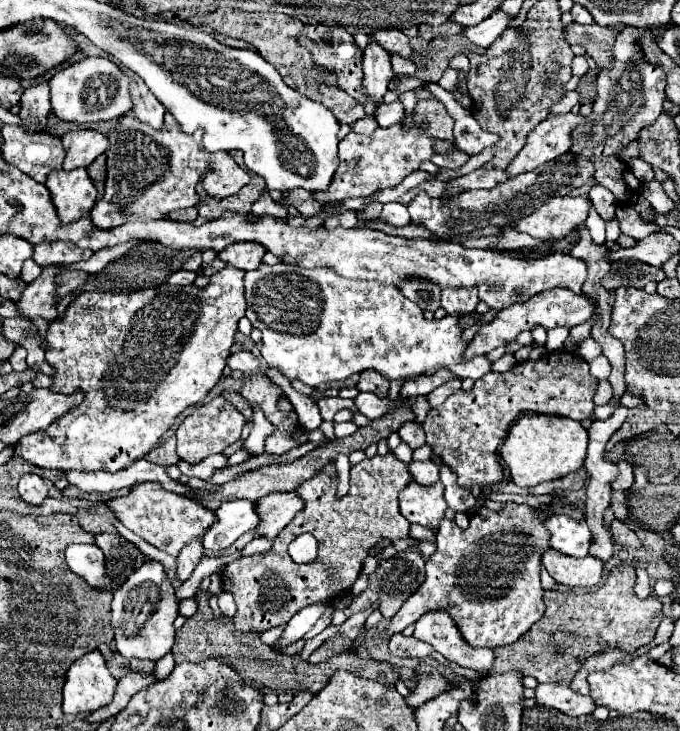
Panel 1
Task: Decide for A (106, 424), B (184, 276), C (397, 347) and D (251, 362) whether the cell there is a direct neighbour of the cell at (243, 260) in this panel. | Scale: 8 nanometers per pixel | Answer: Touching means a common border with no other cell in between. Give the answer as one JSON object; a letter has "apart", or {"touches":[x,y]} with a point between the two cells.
{"A":{"touches":[236,267]},"B":"apart","C":{"touches":[253,269]},"D":"apart"}

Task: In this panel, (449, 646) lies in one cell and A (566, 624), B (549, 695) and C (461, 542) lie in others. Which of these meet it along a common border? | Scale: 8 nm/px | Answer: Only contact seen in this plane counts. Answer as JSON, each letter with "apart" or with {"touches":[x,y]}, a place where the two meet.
{"A":{"touches":[492,661]},"B":"apart","C":{"touches":[456,626]}}

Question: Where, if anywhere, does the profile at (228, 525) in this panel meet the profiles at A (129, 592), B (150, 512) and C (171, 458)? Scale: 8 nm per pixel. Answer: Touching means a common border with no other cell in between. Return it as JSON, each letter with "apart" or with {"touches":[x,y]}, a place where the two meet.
{"A":"apart","B":{"touches":[212,525]},"C":"apart"}

